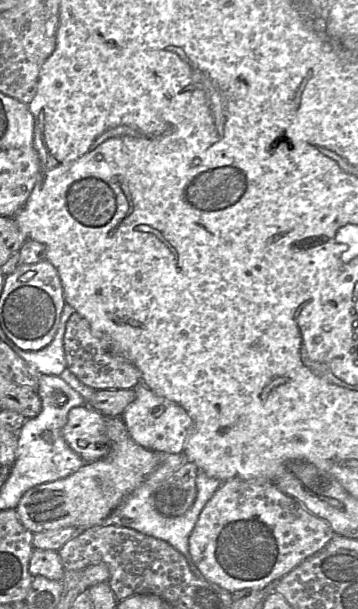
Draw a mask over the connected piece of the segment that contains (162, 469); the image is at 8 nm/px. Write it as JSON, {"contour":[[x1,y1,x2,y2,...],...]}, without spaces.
{"contour":[[184,452,178,454,164,454,164,459,161,464,122,501,122,503,110,514,103,524,114,524,116,526,130,528,142,534,168,542,186,558,194,575,200,579,205,579,192,561,189,551,189,538,203,508,223,482,218,479,208,477,204,472,198,470,196,479,197,497,189,510,182,515,167,516,159,512,155,506,155,494,186,461]]}

